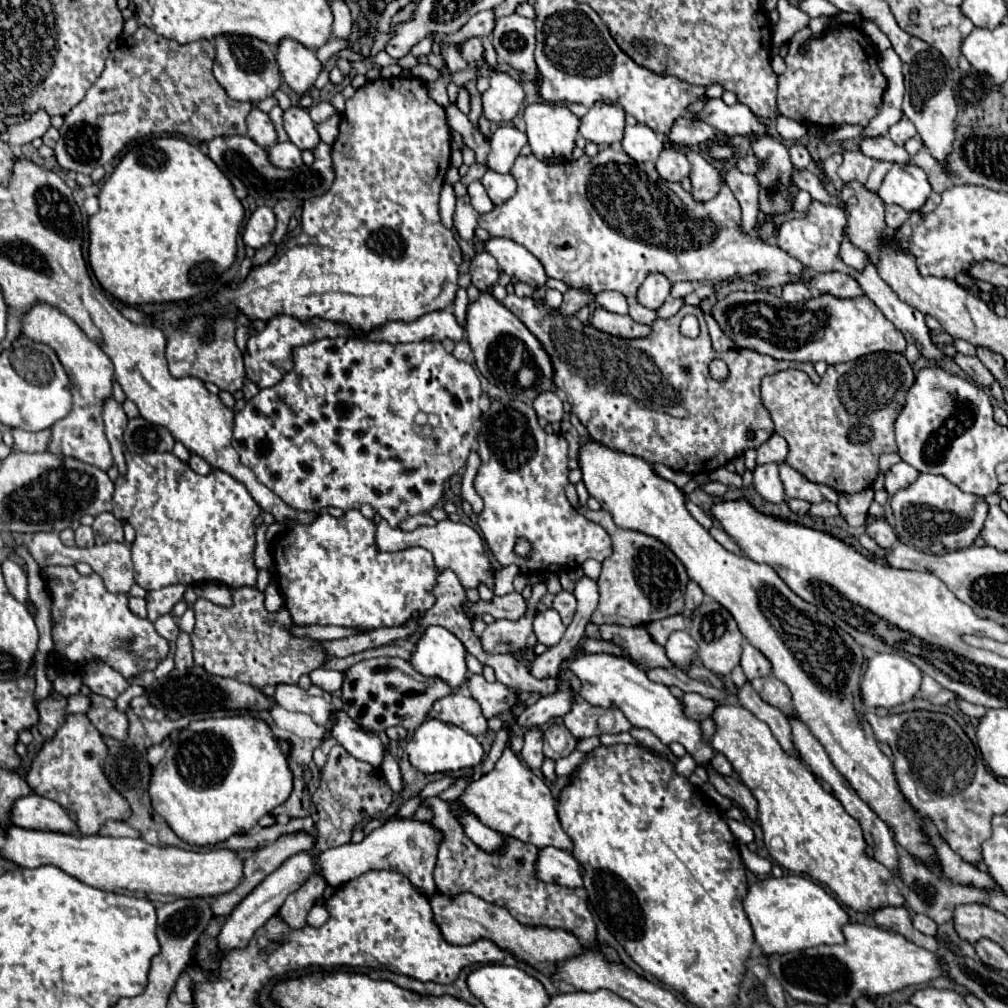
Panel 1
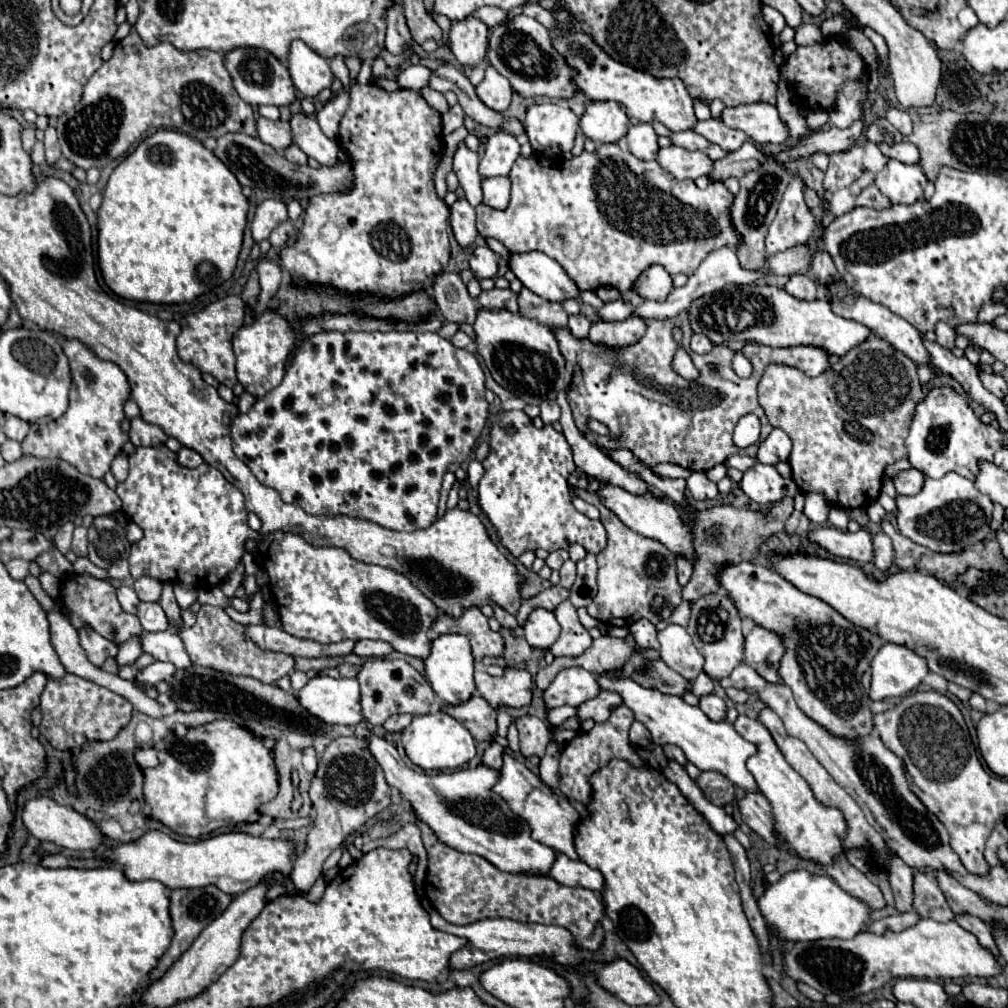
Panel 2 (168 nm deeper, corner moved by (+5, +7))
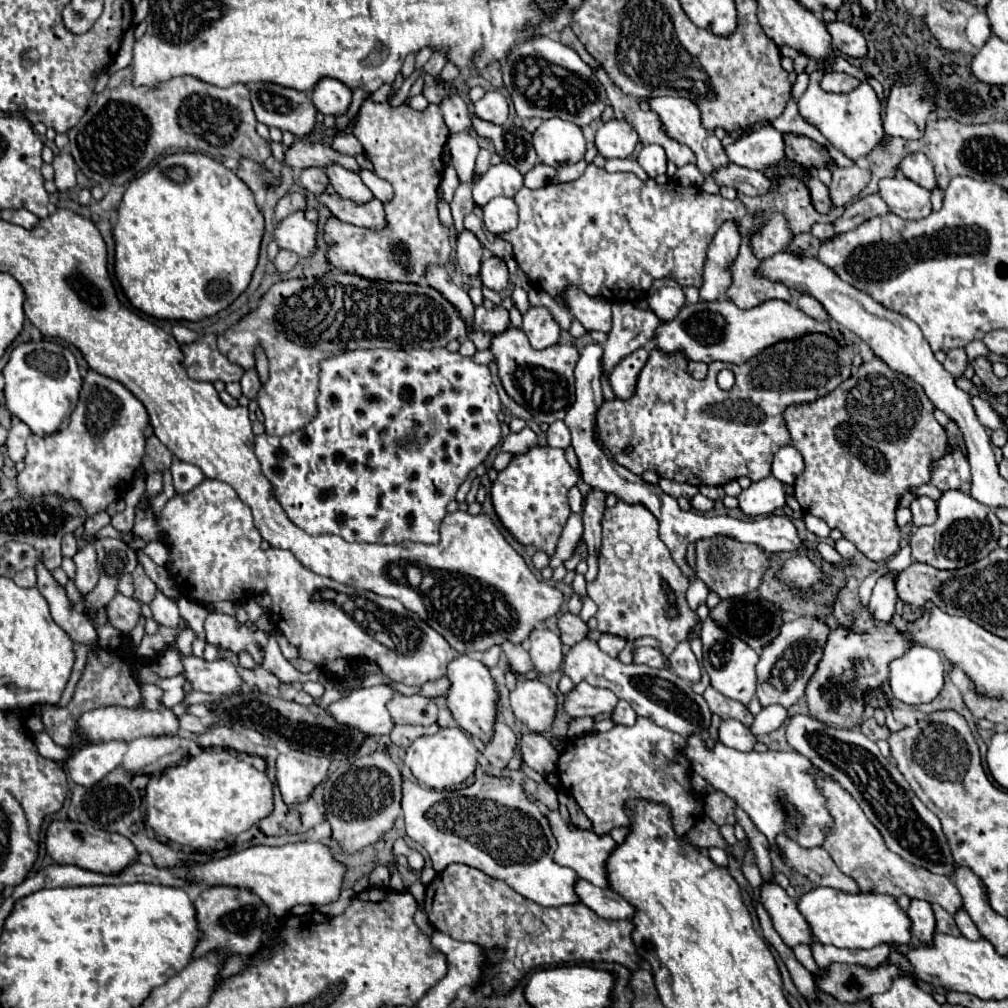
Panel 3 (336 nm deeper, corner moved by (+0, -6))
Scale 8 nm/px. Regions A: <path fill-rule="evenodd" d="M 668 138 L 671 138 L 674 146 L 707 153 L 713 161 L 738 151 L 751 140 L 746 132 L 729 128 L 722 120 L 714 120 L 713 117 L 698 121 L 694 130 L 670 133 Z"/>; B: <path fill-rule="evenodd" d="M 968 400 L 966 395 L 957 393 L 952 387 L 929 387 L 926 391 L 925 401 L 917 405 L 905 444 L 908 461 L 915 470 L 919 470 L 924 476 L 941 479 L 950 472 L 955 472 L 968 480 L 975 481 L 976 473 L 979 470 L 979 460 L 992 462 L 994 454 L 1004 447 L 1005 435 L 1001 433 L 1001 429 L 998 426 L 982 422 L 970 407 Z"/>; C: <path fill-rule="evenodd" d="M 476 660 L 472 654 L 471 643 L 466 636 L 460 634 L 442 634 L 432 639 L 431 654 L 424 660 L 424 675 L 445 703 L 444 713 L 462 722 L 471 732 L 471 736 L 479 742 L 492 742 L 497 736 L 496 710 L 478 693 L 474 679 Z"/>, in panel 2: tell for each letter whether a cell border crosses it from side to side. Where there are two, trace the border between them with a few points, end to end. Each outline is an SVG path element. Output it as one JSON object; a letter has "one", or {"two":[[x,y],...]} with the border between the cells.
{"A":{"two":[[693,131],[706,137],[728,152]]},"B":"one","C":{"two":[[477,693],[463,703],[446,705]]}}

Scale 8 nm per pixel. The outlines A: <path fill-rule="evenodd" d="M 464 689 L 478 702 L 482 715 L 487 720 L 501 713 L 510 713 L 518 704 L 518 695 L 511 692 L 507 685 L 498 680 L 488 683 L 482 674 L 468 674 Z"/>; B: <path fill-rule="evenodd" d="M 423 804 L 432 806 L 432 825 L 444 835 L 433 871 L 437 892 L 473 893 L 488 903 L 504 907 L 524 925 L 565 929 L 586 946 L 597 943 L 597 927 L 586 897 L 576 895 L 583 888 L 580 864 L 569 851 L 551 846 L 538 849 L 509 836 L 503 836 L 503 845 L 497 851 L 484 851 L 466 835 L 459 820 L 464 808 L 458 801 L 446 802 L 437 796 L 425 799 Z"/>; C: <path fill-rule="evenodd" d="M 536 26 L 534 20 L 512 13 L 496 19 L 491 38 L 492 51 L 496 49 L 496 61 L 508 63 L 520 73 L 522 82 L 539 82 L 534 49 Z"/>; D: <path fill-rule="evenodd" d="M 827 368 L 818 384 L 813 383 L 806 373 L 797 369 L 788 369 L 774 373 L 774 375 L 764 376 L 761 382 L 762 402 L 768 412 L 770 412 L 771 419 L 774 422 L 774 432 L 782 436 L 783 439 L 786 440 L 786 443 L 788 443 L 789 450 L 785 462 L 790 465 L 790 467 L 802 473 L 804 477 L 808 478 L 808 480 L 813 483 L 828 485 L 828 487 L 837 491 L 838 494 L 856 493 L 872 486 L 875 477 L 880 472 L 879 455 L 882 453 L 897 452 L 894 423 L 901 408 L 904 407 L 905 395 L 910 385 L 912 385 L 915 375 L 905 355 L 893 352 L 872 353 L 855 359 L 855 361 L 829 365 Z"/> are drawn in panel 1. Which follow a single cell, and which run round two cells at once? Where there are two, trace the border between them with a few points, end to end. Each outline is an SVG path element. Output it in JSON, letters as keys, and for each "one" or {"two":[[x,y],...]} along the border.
{"A":"one","B":{"two":[[539,849],[532,863],[534,875],[539,880],[545,882],[562,884],[578,889]]},"C":"one","D":"one"}

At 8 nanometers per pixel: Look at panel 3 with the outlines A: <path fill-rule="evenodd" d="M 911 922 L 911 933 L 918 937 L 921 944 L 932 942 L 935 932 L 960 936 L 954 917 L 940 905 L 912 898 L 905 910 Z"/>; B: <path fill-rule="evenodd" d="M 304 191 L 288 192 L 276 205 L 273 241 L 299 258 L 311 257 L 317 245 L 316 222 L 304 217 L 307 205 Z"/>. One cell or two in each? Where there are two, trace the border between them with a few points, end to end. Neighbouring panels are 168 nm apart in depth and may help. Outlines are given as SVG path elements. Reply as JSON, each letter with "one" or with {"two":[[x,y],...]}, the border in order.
{"A":{"two":[[931,904],[934,918],[935,931]]},"B":{"two":[[303,210],[295,210],[283,218],[275,220]]}}

